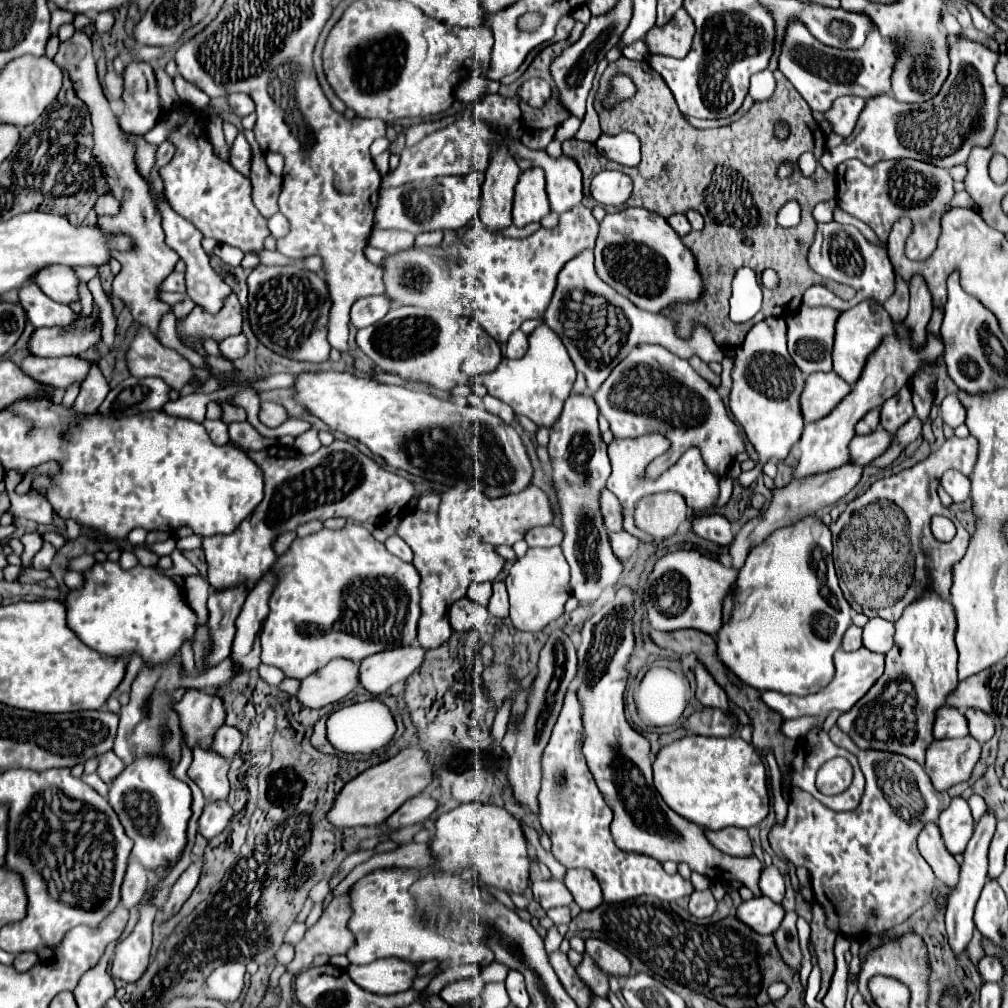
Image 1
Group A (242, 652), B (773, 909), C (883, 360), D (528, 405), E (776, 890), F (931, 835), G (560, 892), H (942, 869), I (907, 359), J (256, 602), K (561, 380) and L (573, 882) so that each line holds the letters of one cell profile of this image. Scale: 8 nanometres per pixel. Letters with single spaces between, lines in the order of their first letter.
A J
B
C I
D K
E
F H
G
L

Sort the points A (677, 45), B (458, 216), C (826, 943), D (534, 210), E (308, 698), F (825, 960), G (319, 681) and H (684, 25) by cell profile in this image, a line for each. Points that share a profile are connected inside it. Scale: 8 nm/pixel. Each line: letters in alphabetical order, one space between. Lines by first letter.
A H
B
C F
D
E G

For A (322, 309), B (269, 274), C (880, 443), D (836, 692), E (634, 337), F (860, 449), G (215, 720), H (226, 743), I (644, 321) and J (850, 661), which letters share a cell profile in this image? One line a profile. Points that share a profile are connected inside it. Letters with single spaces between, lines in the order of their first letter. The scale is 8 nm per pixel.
A B
C F
D J
E I
G
H

